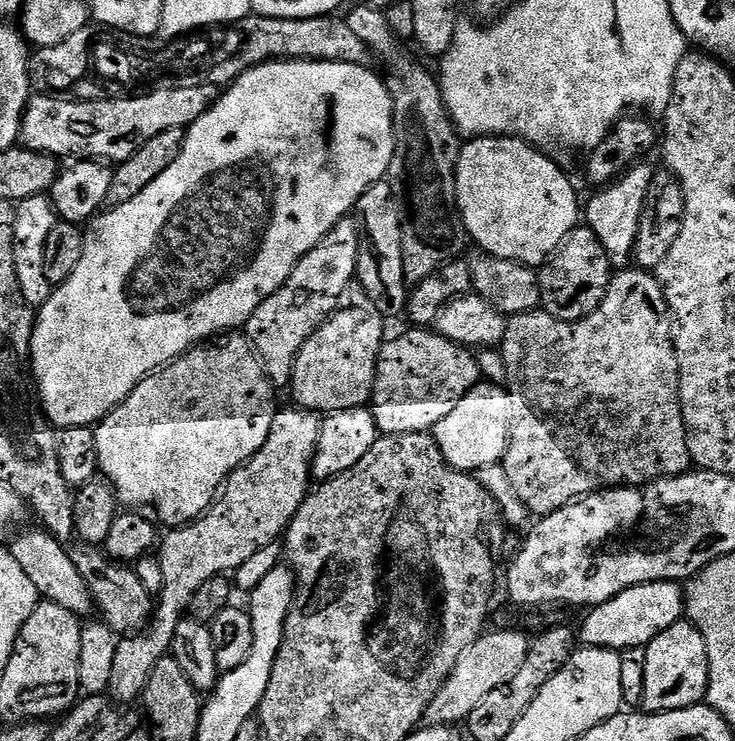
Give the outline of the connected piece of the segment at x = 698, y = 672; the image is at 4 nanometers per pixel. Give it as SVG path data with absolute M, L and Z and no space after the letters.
M682 619L674 626L670 626L670 630L662 630L662 634L658 634L648 643L644 653L646 654L646 690L642 708L645 713L686 710L696 704L705 703L710 682L710 658L706 638L702 638L702 634L692 625L691 620Z

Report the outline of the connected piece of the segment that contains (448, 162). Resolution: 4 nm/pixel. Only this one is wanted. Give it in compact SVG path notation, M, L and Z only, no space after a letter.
M363 2L356 5L349 13L347 12L345 19L353 33L369 46L377 57L380 55L380 60L384 63L382 79L392 99L392 121L396 135L394 158L388 167L386 179L392 185L402 210L404 281L414 286L418 282L426 282L426 278L430 278L434 270L438 270L449 260L463 257L470 244L470 237L464 228L464 220L460 216L460 207L456 201L456 163L460 157L462 137L456 131L456 125L453 124L451 116L448 115L448 107L442 98L439 79L433 73L431 76L414 57L407 56L400 49L402 41L394 34L394 30L390 30L387 11Z

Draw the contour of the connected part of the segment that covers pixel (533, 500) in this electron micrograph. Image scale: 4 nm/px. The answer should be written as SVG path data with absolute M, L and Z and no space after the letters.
M620 270L615 273L606 290L606 298L590 314L581 320L559 320L549 312L537 310L523 312L517 316L507 317L504 325L504 339L498 345L498 351L506 362L508 382L506 391L512 398L514 415L512 417L512 437L508 440L508 449L502 465L506 470L510 483L518 498L522 500L533 517L549 516L575 500L590 496L594 492L602 492L610 488L638 488L645 484L653 484L655 480L664 480L667 476L682 476L689 471L692 459L688 453L686 442L686 426L682 418L680 405L680 371L676 357L676 342L672 338L673 322L668 311L668 303L660 282L648 270Z

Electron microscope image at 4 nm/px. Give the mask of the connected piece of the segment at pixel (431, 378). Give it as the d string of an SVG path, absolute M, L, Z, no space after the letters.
M408 330L412 332L404 332L401 336L396 336L385 339L381 348L380 356L377 358L376 377L373 382L373 390L370 401L370 409L373 415L376 416L376 421L379 424L379 431L386 436L393 436L394 434L410 434L411 432L427 432L431 433L435 429L438 422L442 422L442 418L446 418L446 414L450 414L450 410L454 410L454 406L458 406L458 402L462 402L462 398L466 398L466 394L475 384L481 383L482 377L480 375L480 365L477 357L473 355L469 349L465 348L463 344L456 344L452 340L446 339L435 330Z

